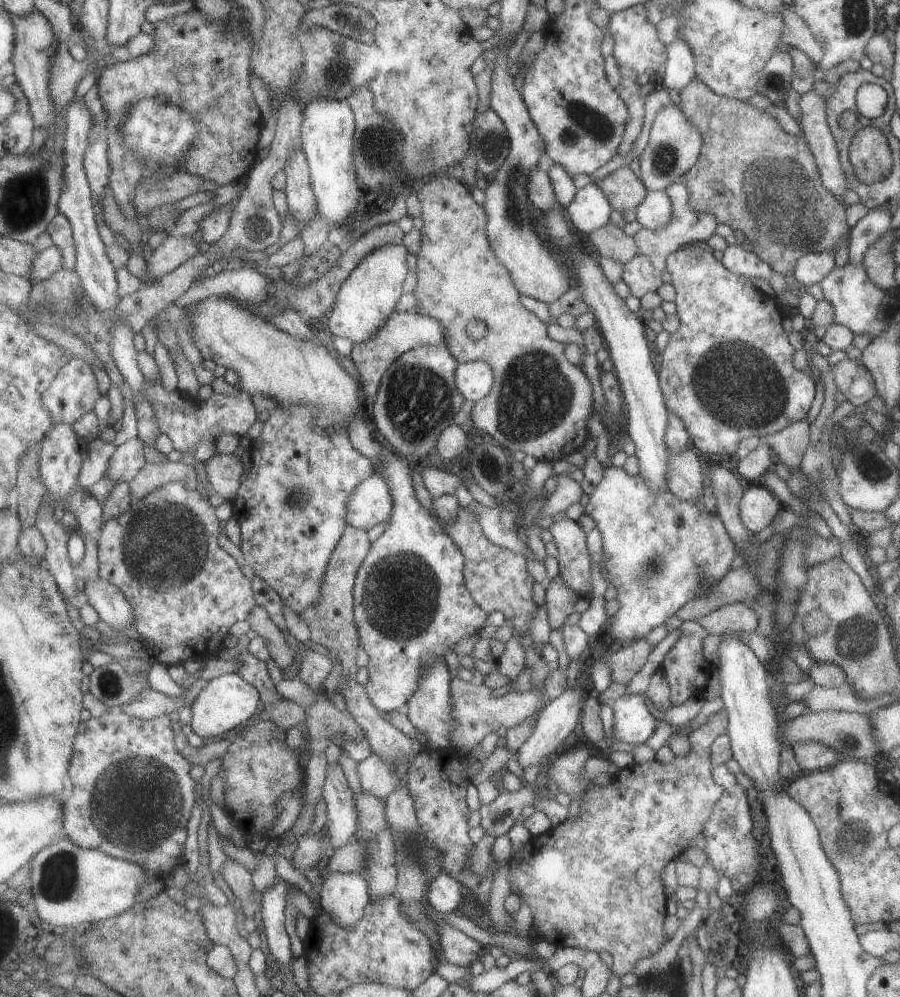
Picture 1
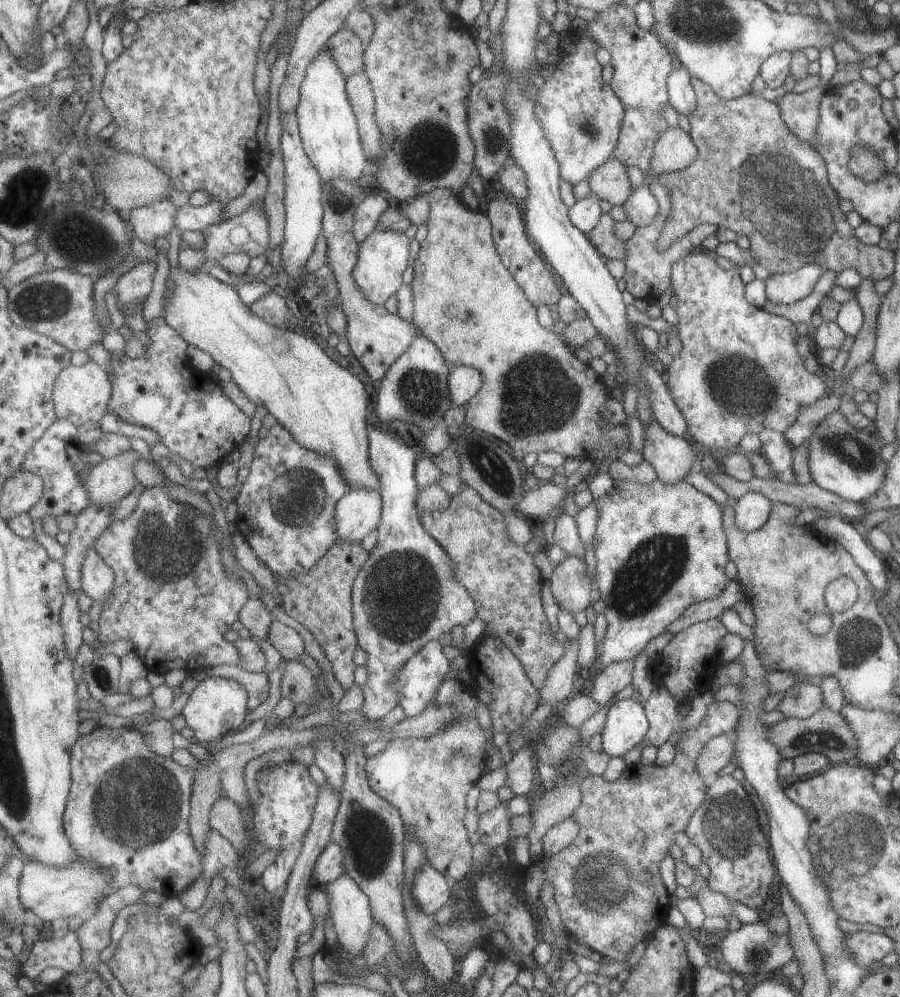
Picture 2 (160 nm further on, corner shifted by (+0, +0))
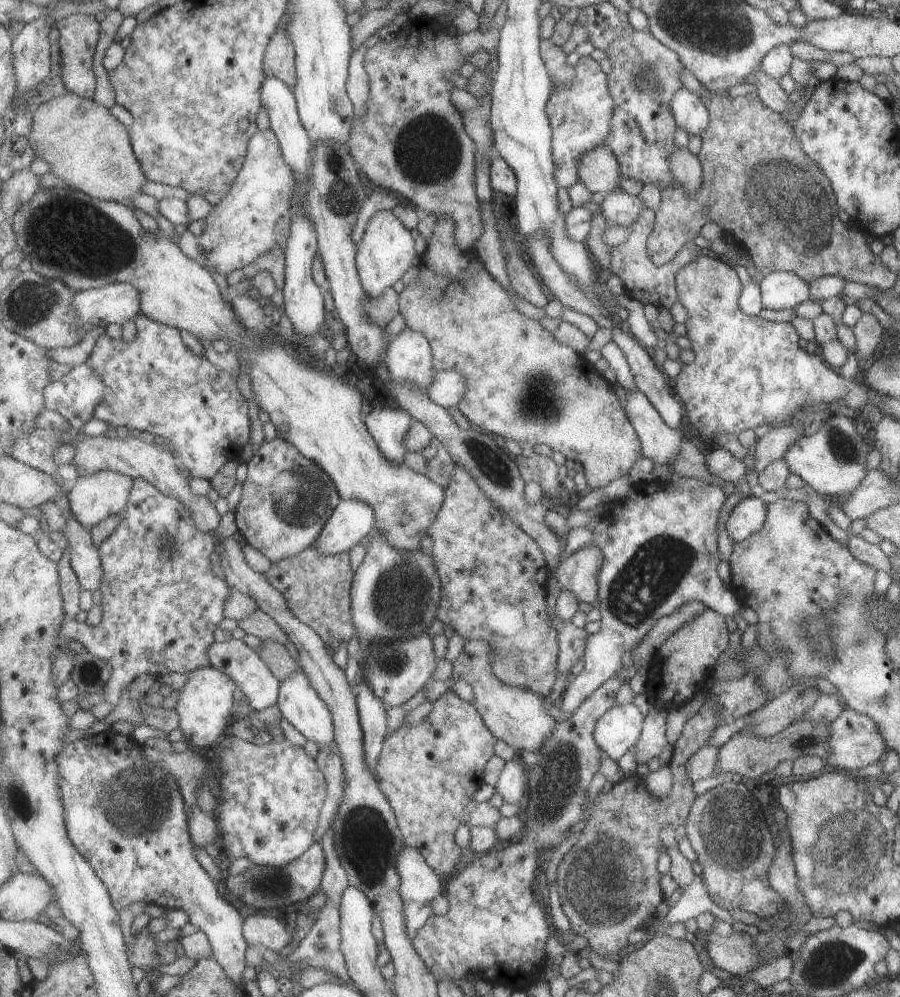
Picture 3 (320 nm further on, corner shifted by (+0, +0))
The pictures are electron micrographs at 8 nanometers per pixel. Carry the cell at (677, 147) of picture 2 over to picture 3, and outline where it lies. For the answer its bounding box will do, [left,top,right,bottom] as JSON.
[670,149,703,195]

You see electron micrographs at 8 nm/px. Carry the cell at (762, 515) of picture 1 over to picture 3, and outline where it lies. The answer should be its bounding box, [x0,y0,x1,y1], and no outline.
[726,494,769,542]

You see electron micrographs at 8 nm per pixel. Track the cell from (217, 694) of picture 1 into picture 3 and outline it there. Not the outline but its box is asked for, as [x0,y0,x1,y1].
[175,665,237,748]

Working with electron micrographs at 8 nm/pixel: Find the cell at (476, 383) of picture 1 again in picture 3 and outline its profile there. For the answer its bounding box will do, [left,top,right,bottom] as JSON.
[428,369,468,409]

